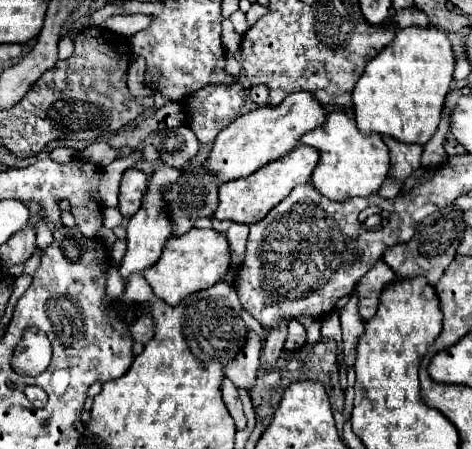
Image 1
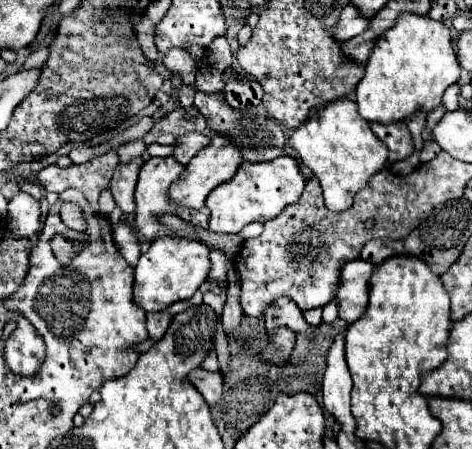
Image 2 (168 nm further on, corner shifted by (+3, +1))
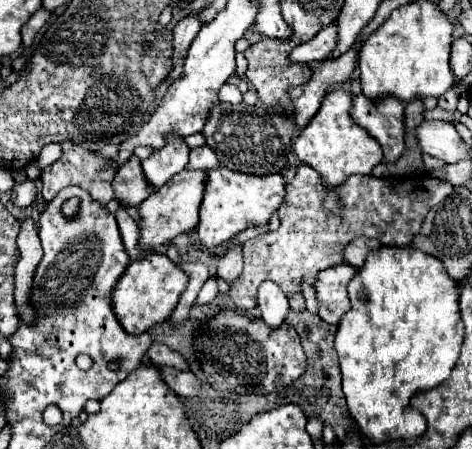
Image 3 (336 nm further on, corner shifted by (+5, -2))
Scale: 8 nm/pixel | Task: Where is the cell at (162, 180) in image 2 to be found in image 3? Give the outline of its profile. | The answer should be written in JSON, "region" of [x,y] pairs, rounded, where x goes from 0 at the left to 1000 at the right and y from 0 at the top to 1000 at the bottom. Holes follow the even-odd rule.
{"region":[[[352,296],[352,323],[339,332],[326,332],[326,341],[301,359],[301,376],[309,385],[309,399],[326,412],[352,412],[373,385],[394,376],[398,367],[398,323],[390,318],[390,305],[377,296]]]}

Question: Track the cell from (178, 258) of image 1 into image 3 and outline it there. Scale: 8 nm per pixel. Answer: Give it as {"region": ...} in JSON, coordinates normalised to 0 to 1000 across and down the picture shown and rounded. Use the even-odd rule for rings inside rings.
{"region":[[[318,563],[314,572],[280,581],[237,644],[237,688],[258,733],[275,746],[301,746],[318,728],[347,719],[352,706],[364,702],[364,688],[394,644],[394,626],[394,608],[352,568]]]}

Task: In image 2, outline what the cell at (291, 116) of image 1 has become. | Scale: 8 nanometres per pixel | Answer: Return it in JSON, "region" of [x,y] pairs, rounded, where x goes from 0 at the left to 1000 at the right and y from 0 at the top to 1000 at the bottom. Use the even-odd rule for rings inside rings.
{"region":[[[458,298],[445,321],[424,334],[394,370],[394,383],[386,388],[381,405],[373,405],[373,414],[364,414],[364,450],[373,450],[377,459],[394,459],[394,463],[428,463],[432,450],[436,450],[436,437],[458,419],[466,414],[470,405],[483,405],[500,392],[508,365],[517,361],[508,334],[500,321],[487,316],[483,303],[470,303],[470,298]]]}

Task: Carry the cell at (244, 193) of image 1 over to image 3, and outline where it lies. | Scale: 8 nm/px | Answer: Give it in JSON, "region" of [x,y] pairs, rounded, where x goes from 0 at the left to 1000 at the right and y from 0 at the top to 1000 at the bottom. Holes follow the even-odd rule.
{"region":[[[462,372],[436,385],[432,403],[432,439],[424,452],[424,497],[415,506],[419,532],[432,550],[458,550],[487,537],[508,514],[559,501],[572,492],[572,479],[589,470],[593,448],[602,439],[602,399],[597,390],[521,390],[496,385],[479,372]]]}

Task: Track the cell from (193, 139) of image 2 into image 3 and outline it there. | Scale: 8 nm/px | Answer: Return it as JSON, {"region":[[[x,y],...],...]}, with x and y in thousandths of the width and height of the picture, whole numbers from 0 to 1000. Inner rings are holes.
{"region":[[[432,323],[432,327],[419,327],[419,332],[407,332],[403,336],[403,359],[398,359],[398,372],[394,376],[432,376],[432,381],[445,381],[445,376],[458,376],[466,363],[453,345],[453,336]]]}

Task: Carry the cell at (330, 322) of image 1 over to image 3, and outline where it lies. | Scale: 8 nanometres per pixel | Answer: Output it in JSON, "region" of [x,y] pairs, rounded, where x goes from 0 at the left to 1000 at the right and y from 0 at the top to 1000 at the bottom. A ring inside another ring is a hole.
{"region":[[[559,626],[551,635],[551,644],[547,644],[547,684],[555,693],[555,710],[572,728],[593,724],[606,710],[610,693],[614,693],[606,657],[593,648],[589,635],[581,635],[581,626]]]}

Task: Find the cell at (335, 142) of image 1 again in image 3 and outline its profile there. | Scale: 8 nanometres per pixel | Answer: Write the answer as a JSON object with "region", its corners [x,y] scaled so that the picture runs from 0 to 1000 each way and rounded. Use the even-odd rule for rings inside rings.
{"region":[[[708,198],[691,207],[665,265],[623,310],[623,341],[631,345],[631,354],[669,376],[691,403],[695,439],[686,448],[686,465],[699,474],[720,474],[720,452],[708,430],[708,416],[716,416],[720,403],[733,403],[733,394],[750,385],[784,385],[809,359],[809,332],[801,314],[750,274],[750,265],[742,261],[742,238],[746,216],[729,198]]]}

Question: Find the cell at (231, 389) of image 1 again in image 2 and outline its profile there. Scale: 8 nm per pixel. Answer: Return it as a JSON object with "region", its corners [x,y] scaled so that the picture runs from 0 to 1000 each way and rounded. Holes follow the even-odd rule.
{"region":[[[407,824],[407,833],[398,833],[403,851],[428,873],[428,882],[436,886],[436,895],[445,904],[462,904],[475,886],[475,842],[466,829],[441,829],[441,824]]]}

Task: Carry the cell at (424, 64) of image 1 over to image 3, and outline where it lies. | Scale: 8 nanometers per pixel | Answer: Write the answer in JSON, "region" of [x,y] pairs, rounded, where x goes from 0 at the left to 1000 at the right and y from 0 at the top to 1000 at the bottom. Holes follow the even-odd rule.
{"region":[[[873,2],[831,24],[831,33],[767,96],[758,118],[767,203],[784,220],[835,212],[852,225],[877,216],[932,216],[962,185],[953,158],[958,47],[911,2]]]}

